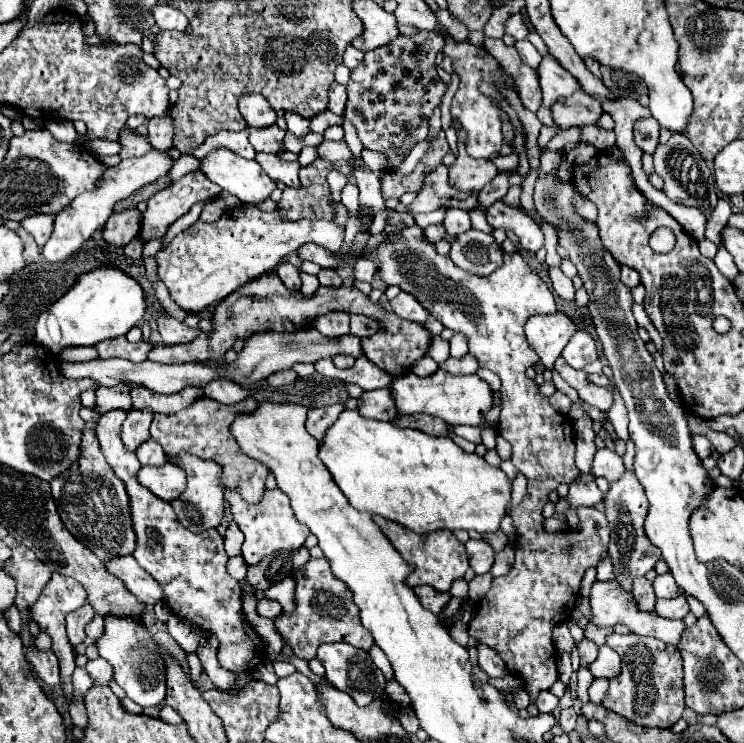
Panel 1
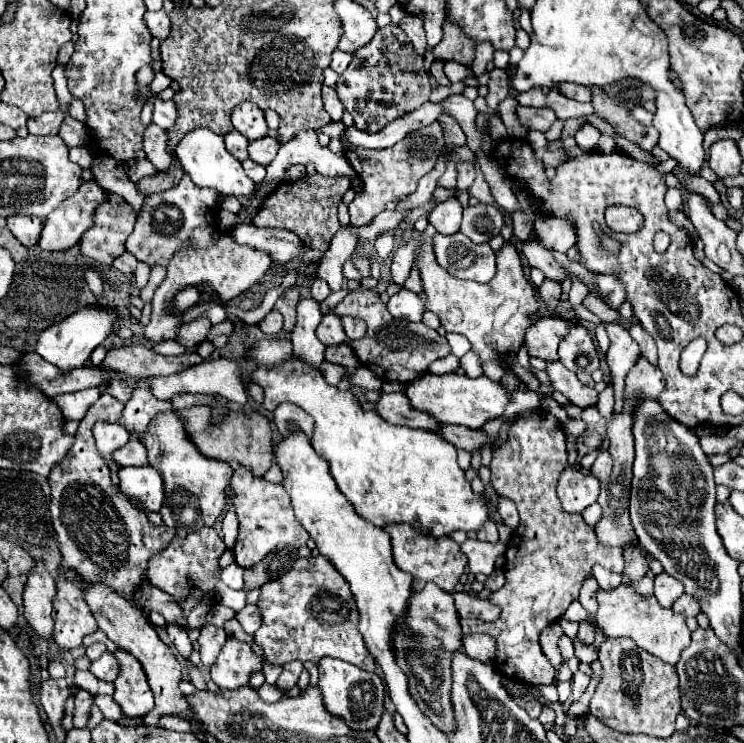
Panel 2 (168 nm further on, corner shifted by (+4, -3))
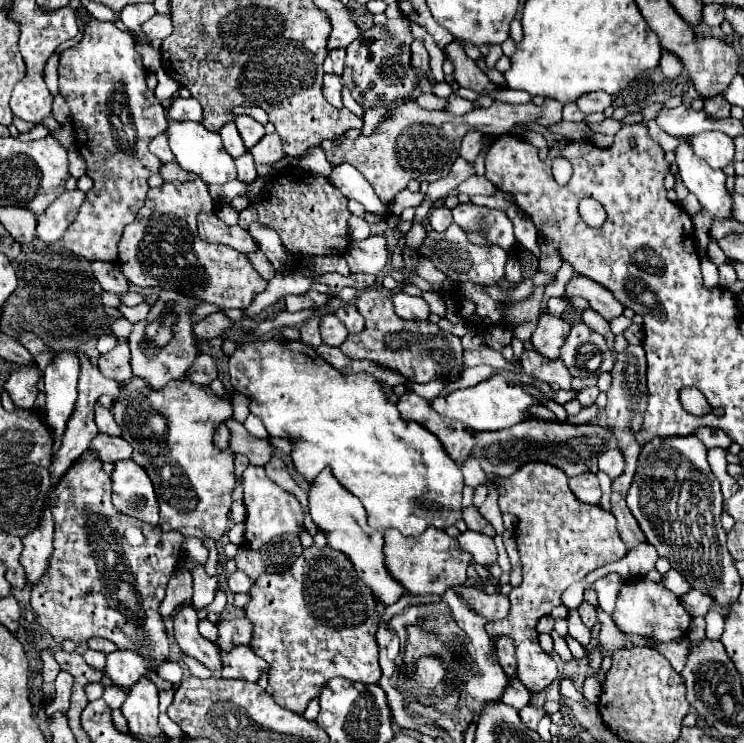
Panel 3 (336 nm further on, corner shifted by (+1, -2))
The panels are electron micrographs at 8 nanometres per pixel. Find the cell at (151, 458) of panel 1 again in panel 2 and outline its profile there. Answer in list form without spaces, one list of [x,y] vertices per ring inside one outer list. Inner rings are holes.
[[[131,437],[129,443],[113,453],[113,461],[119,467],[139,467],[147,463],[147,449],[143,443],[139,443],[137,437]]]

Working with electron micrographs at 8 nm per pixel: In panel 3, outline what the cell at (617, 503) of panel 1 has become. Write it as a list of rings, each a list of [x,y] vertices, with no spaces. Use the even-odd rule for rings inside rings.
[[[628,346],[624,352],[618,354],[616,366],[612,368],[612,386],[606,392],[608,394],[608,404],[606,404],[606,414],[608,414],[608,430],[614,434],[614,438],[618,440],[618,450],[624,454],[626,460],[626,468],[624,474],[618,476],[616,480],[612,480],[612,490],[626,496],[630,484],[632,484],[632,476],[636,470],[636,460],[640,454],[642,444],[638,442],[638,432],[640,426],[644,422],[644,410],[648,406],[648,382],[646,382],[646,356],[644,356],[644,348],[642,346]]]

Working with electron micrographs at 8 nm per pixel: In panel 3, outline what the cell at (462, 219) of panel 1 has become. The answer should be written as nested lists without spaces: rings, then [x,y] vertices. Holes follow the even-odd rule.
[[[436,204],[430,210],[430,226],[432,226],[432,230],[440,232],[440,230],[446,230],[450,224],[452,224],[452,212],[450,212],[450,208],[446,208],[442,204]]]

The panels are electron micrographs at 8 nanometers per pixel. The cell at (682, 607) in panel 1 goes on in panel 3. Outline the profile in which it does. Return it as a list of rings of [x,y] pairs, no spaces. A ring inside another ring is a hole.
[[[690,590],[682,596],[682,606],[688,610],[690,616],[706,616],[706,612],[712,606],[712,598],[708,598],[708,594],[700,592],[700,590]]]

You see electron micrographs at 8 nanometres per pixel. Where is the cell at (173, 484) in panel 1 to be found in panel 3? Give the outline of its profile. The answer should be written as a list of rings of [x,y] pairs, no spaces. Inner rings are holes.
[[[134,460],[114,464],[112,502],[128,516],[154,526],[158,524],[158,498],[152,480]]]

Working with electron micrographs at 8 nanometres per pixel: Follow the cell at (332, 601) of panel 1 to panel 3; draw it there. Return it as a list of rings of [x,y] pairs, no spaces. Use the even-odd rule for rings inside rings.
[[[304,548],[298,560],[282,574],[264,574],[250,588],[252,600],[244,608],[246,616],[254,624],[254,634],[250,646],[270,664],[268,680],[274,688],[274,700],[294,712],[304,712],[308,702],[320,692],[324,682],[334,676],[344,676],[360,682],[378,682],[382,676],[378,664],[378,644],[376,644],[376,628],[378,628],[378,612],[376,600],[368,586],[356,578],[356,570],[344,554],[324,548]]]

